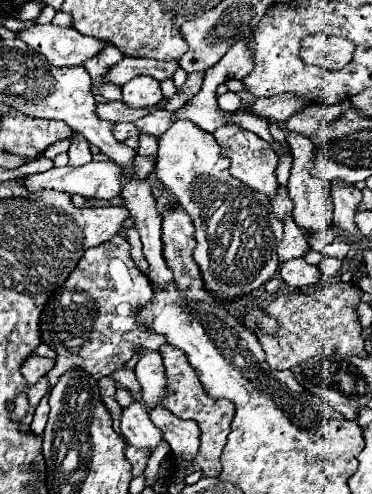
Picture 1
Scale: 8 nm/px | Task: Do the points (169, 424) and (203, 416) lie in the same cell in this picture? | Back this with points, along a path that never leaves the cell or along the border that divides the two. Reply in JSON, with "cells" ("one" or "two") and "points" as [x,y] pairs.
{"cells":"two","points":[[161,405],[182,420],[193,420],[200,429],[200,447],[197,447],[197,454],[193,461],[185,463],[183,459],[172,453]]}

